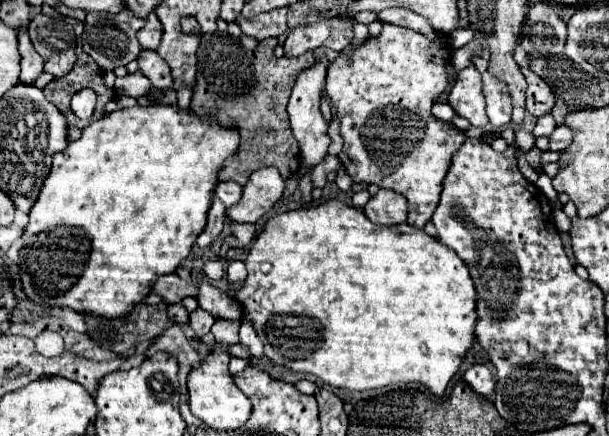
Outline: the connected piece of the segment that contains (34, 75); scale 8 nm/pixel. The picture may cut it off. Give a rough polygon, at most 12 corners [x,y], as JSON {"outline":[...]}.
{"outline":[[19,30],[21,82],[33,84],[45,70],[25,30]]}

